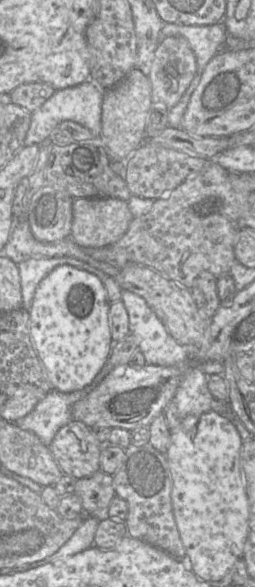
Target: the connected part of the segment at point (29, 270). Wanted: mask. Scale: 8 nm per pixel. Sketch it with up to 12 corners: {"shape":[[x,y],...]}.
{"shape":[[67,257],[30,258],[19,263],[21,308],[29,310],[40,281],[59,265],[97,276],[94,267]]}

